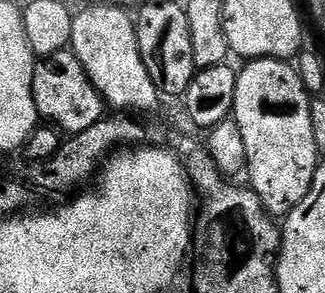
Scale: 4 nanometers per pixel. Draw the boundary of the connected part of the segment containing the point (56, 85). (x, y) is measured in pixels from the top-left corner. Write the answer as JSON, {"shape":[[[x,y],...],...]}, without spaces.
{"shape":[[[71,49],[59,50],[50,58],[43,59],[37,65],[32,77],[32,99],[41,119],[52,121],[55,129],[71,136],[90,128],[106,113],[106,103],[90,84],[86,72],[79,60],[72,55]]]}

